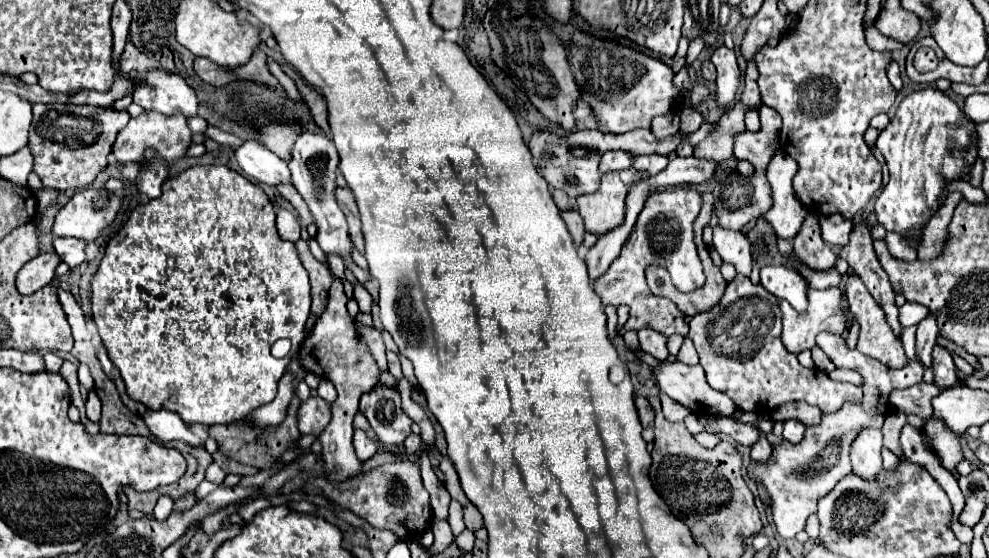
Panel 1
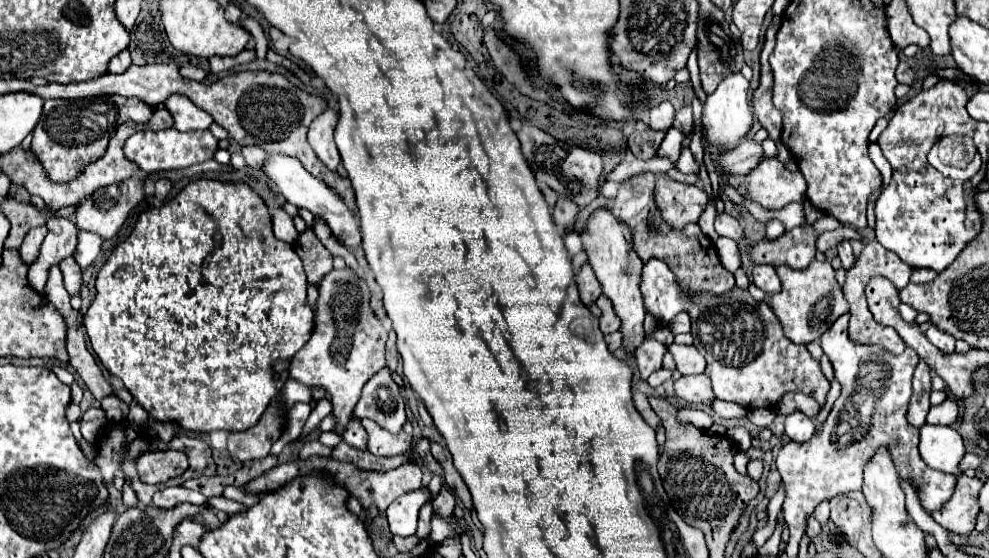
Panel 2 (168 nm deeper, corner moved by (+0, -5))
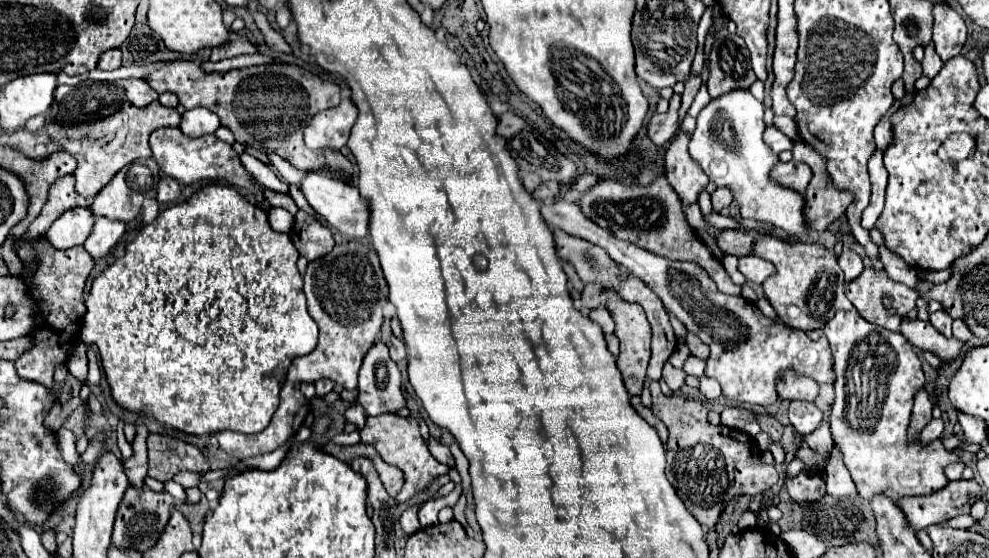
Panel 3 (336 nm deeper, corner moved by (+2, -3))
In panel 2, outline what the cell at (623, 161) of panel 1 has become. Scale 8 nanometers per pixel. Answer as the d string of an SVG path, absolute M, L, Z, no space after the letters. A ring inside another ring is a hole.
M637 121L635 131L631 133L631 137L627 141L627 149L635 157L639 157L639 153L641 153L641 159L651 159L659 147L659 143L663 141L663 137L665 137L665 131L653 131L645 123Z

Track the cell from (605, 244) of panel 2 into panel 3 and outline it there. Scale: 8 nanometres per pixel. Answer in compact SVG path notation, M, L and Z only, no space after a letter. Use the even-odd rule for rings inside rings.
M603 291L603 297L605 297L611 317L615 321L615 335L621 341L621 353L617 357L617 367L623 373L623 381L625 381L629 395L641 395L643 383L645 383L645 371L647 371L647 365L651 359L651 349L649 349L651 325L645 317L643 307L639 307L635 303L623 303L615 291Z

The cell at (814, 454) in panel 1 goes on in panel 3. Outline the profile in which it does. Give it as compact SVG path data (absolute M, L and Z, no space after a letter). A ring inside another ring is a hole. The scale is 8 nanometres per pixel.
M857 309L837 311L835 317L825 323L823 331L831 343L837 373L831 433L835 445L839 445L845 457L845 465L851 471L859 495L865 499L873 499L875 495L899 499L907 495L929 495L945 487L947 477L943 469L949 463L957 463L959 455L945 451L941 441L933 441L929 447L923 447L921 441L909 443L907 437L915 391L925 385L921 361L915 355L913 345L899 331L887 331L867 323L857 315ZM861 373L865 373L865 383L861 383ZM871 381L881 383L881 405L871 405L879 403L871 401ZM863 397L867 403L865 413L861 413Z

